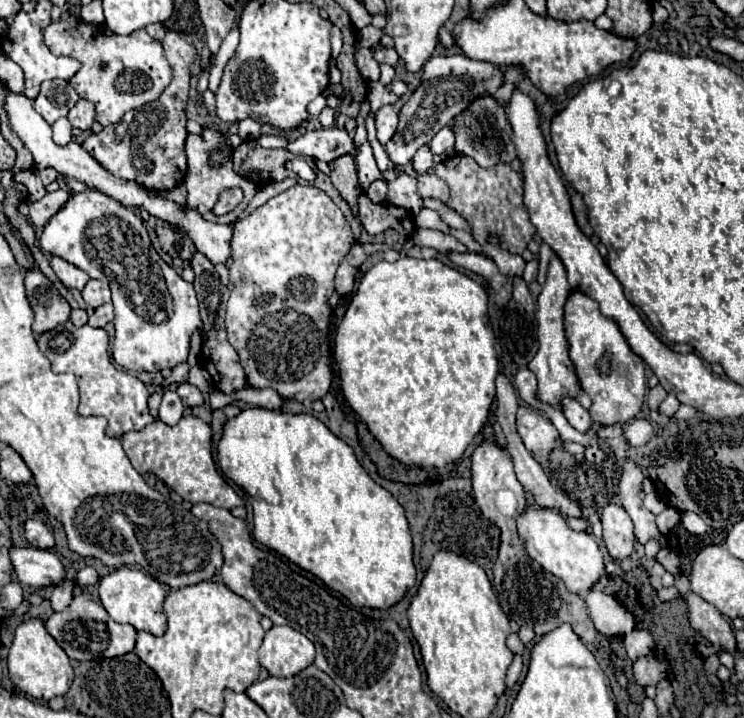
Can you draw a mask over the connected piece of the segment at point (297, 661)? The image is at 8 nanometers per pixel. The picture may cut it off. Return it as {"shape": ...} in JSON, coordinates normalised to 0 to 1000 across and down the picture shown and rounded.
{"shape":[[[366,873],[347,915],[366,943],[392,943],[422,923],[422,898],[392,873]]]}

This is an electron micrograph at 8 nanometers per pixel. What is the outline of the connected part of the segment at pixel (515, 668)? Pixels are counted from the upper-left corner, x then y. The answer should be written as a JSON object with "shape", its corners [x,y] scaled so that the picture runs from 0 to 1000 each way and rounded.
{"shape":[[[692,912],[680,937],[680,960],[688,960],[703,932],[703,918],[700,912]]]}

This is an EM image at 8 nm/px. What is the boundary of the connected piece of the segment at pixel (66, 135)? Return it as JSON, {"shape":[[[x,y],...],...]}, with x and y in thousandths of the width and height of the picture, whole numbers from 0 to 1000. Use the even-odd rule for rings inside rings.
{"shape":[[[90,163],[78,166],[73,174],[70,174],[70,182],[73,182],[73,199],[78,202],[90,202],[95,194],[95,178],[89,177],[89,173],[94,173]]]}

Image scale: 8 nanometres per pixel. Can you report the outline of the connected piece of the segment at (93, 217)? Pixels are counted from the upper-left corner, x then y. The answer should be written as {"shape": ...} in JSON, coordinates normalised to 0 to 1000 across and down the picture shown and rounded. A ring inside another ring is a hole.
{"shape":[[[129,263],[99,269],[59,316],[54,344],[108,372],[121,386],[145,391],[156,436],[151,497],[161,511],[175,517],[218,517],[253,503],[255,469],[272,455],[261,397],[218,364],[202,338],[191,302],[177,288],[167,288]]]}

